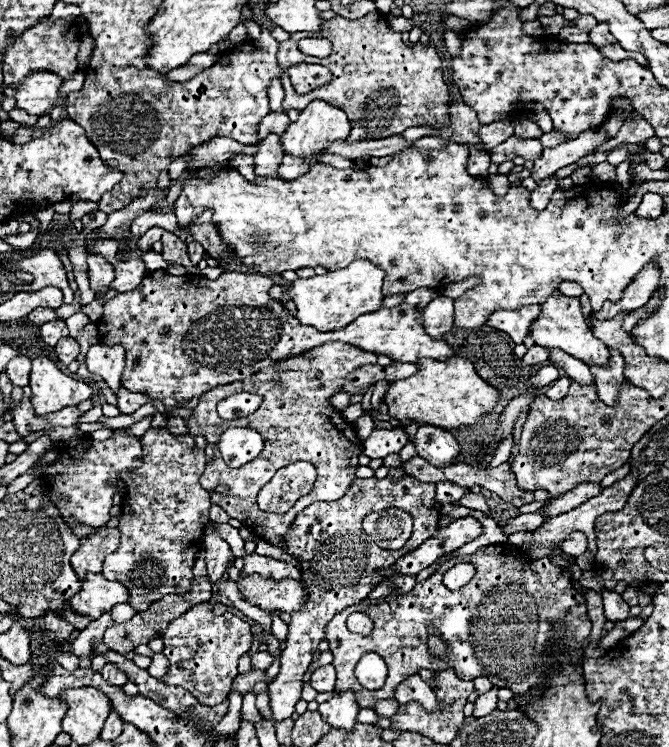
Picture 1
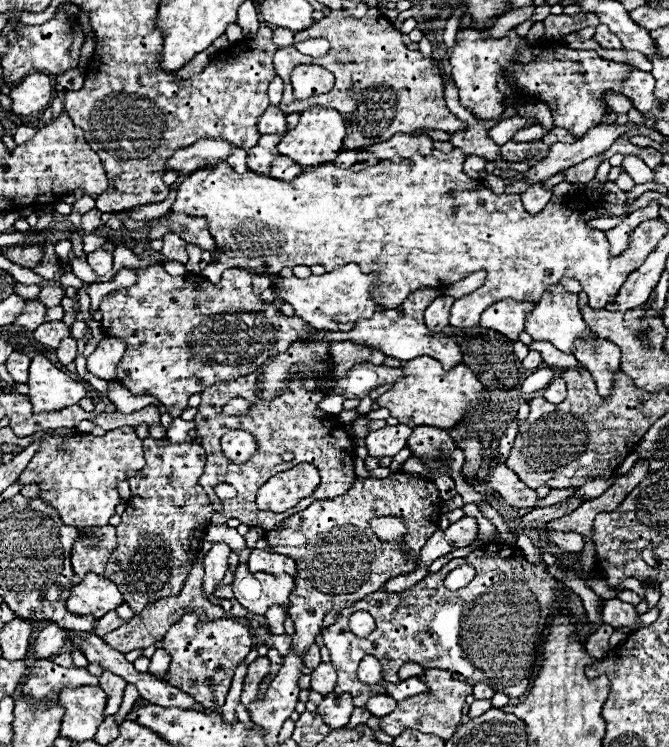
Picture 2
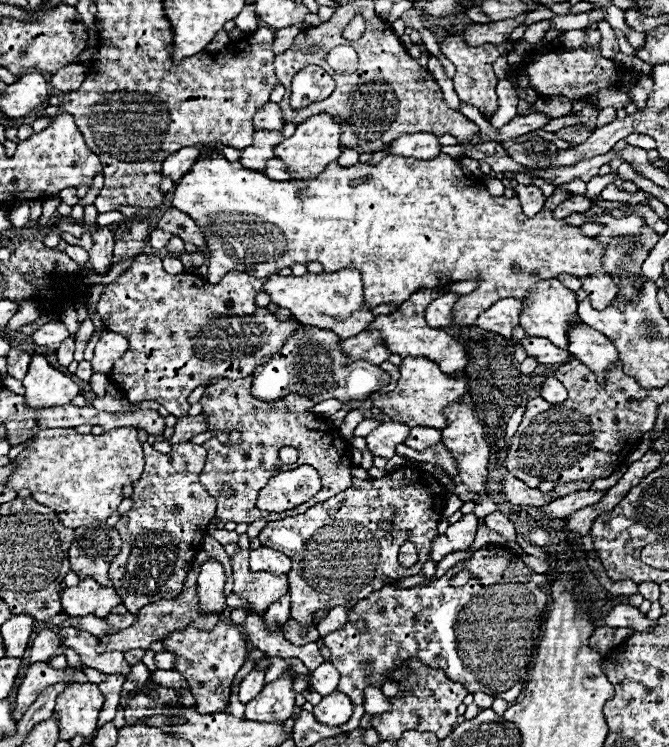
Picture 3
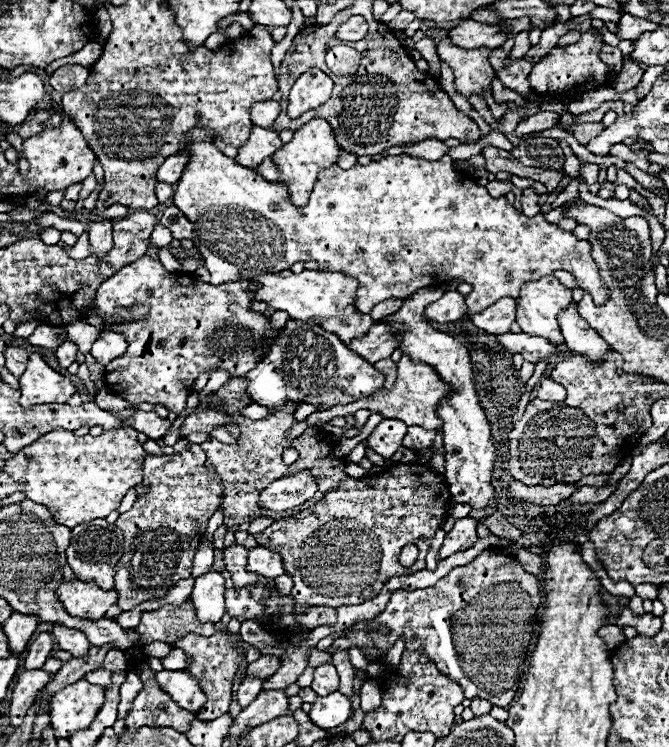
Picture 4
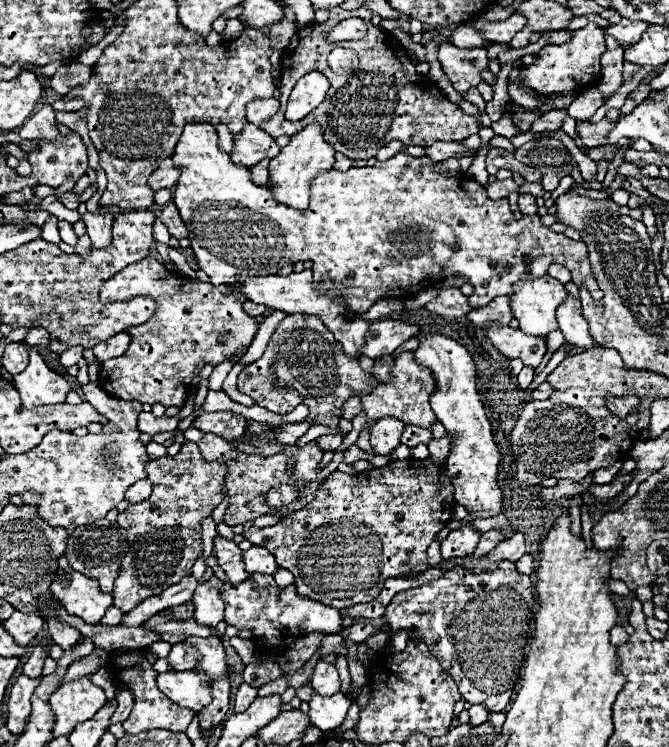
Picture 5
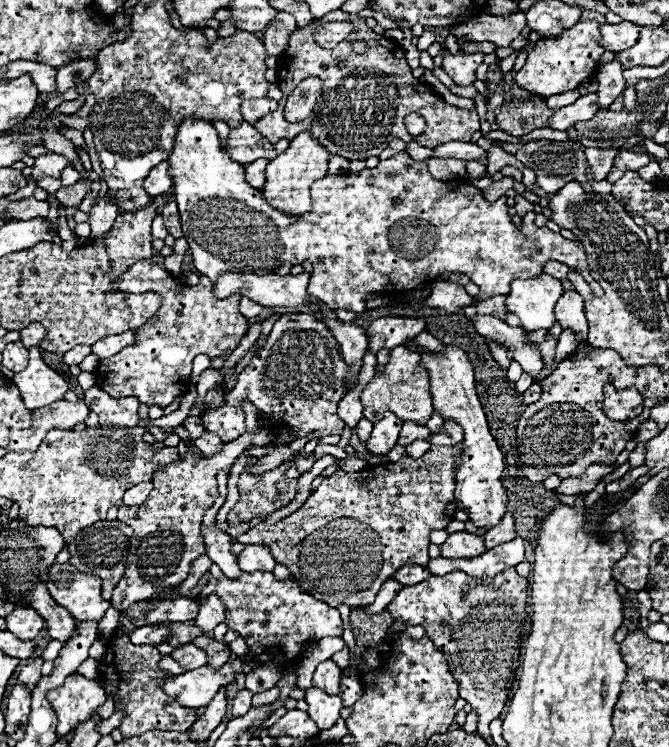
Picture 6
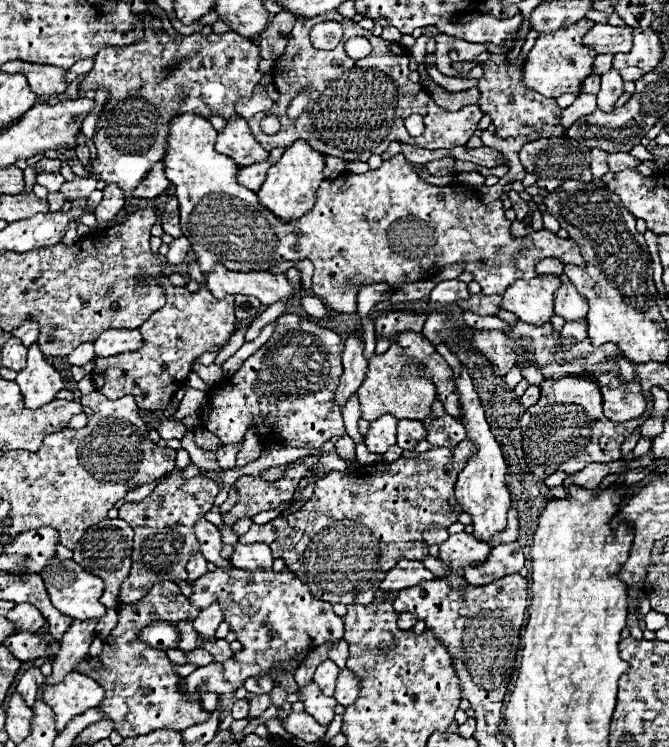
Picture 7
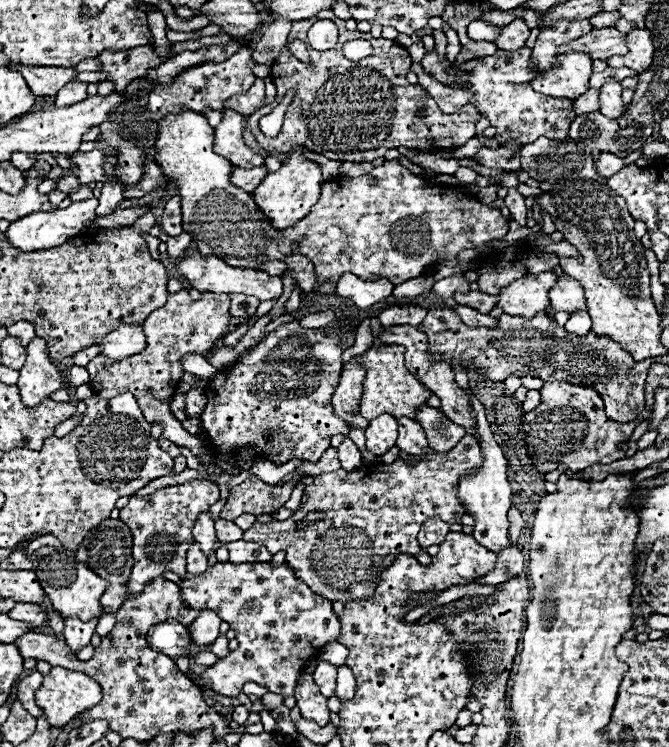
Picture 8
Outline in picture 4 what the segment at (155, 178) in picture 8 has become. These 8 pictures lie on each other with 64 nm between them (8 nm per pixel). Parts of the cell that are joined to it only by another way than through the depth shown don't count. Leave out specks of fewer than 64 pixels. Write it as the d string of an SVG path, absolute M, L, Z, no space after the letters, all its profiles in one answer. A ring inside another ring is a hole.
M184 152L168 156L158 170L158 180L168 182L168 184L176 184L180 180L180 174L184 172L186 164L188 164L188 154L184 154Z

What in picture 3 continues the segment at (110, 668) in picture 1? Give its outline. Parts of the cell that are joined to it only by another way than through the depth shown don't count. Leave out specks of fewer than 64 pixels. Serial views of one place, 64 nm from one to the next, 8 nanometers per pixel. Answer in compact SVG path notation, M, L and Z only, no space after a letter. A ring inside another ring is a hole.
M108 676L104 682L100 682L100 690L102 694L106 696L106 702L104 702L104 708L100 710L100 724L106 724L108 720L114 720L114 714L120 706L120 692L122 692L122 686L124 686L124 676Z

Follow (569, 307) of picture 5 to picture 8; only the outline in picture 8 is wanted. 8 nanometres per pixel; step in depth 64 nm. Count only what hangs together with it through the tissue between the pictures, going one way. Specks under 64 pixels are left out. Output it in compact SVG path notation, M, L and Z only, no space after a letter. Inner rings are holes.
M560 276L556 288L552 288L550 292L550 300L552 300L552 310L554 312L568 312L574 314L578 310L586 310L586 300L584 300L584 292L580 292L580 284L576 284L576 280L572 280L570 276Z

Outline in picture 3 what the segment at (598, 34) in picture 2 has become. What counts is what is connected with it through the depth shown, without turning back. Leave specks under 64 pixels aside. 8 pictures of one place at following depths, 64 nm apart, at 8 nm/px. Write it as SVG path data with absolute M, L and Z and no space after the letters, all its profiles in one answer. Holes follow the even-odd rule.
M604 20L598 22L598 30L600 30L600 36L602 36L600 48L604 50L604 58L612 58L618 52L618 38L612 32L612 28L608 28L608 22L604 22Z

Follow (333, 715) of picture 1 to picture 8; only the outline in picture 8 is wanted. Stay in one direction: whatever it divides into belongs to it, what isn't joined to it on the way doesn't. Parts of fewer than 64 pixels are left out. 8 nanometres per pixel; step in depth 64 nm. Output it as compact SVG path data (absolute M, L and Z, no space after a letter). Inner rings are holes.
M306 674L304 678L298 680L294 698L296 698L296 704L302 712L302 716L308 716L308 720L316 720L316 724L328 724L330 722L328 698L320 694L320 690L314 684L310 674Z

